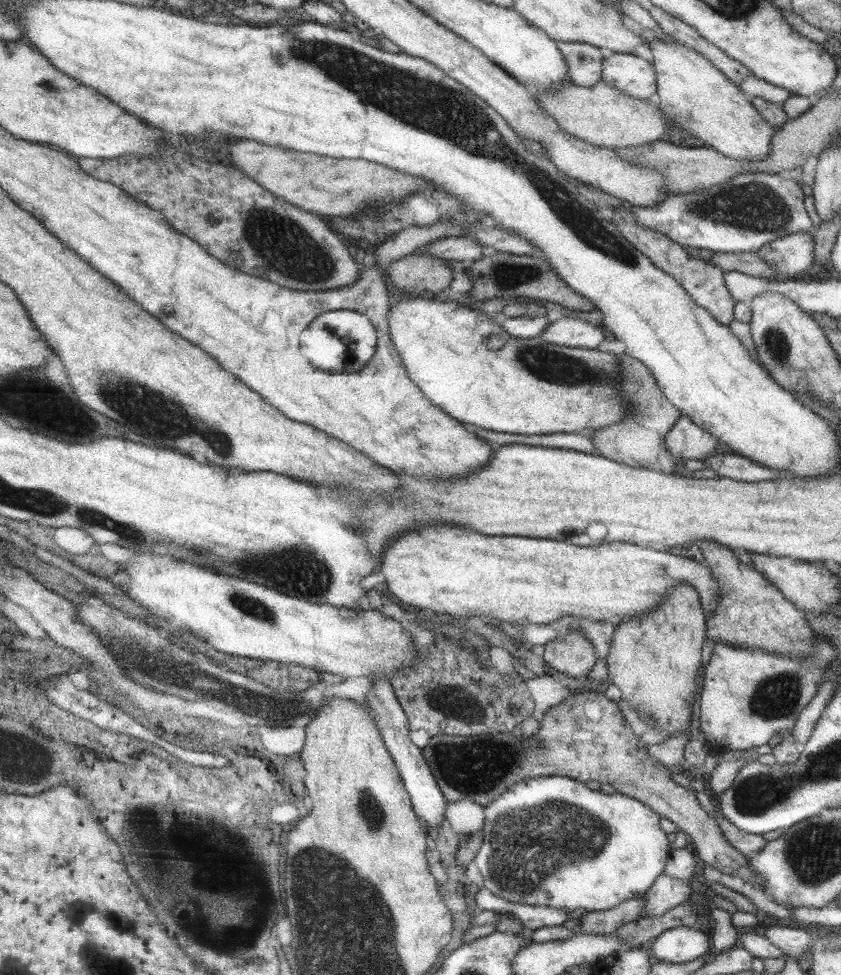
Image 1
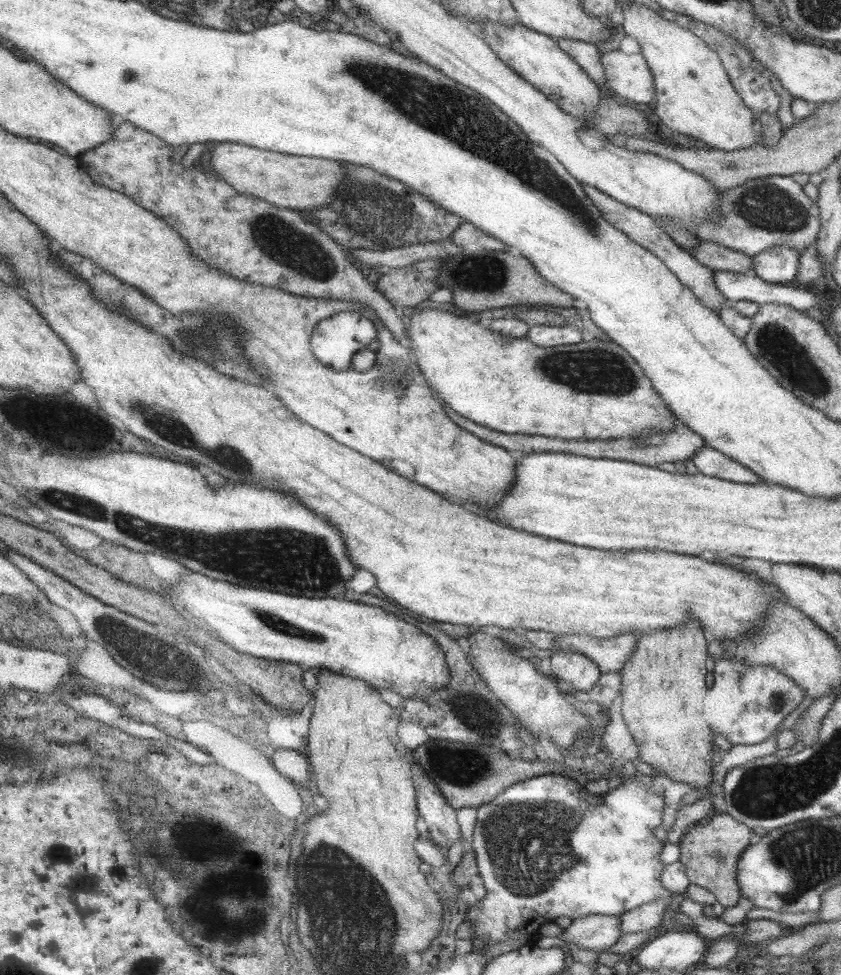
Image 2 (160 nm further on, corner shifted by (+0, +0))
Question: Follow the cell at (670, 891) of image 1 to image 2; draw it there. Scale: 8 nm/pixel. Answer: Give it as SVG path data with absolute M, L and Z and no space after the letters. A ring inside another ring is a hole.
M658 898L624 912L619 916L622 934L645 932L646 930L654 931L661 922L667 904L668 900Z

